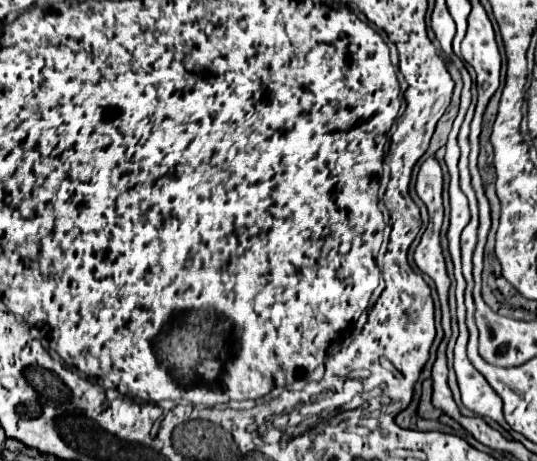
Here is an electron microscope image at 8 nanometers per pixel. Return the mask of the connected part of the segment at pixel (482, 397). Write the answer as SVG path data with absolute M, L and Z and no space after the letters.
M458 301L458 325L460 335L454 347L454 371L458 377L458 385L462 391L462 403L466 409L474 411L480 417L490 417L498 425L502 425L506 431L512 431L508 423L502 419L502 399L496 391L486 383L486 379L474 369L470 359L466 357L466 343L468 343L468 329L464 323L466 307L464 301Z

